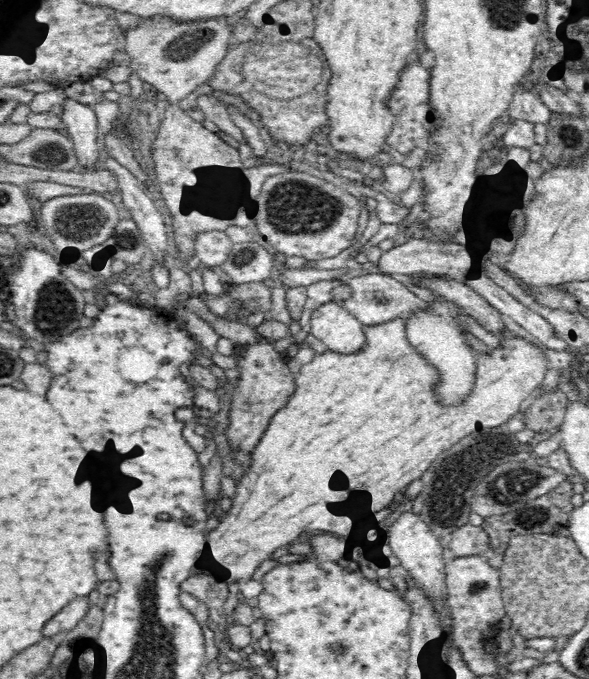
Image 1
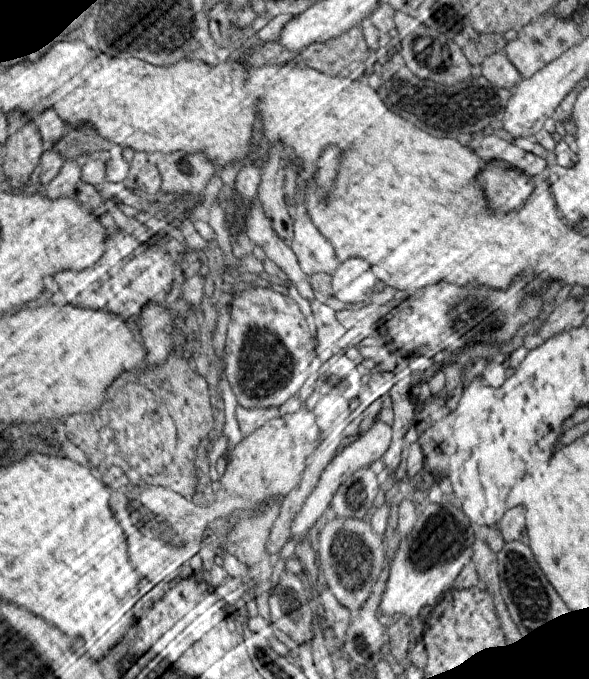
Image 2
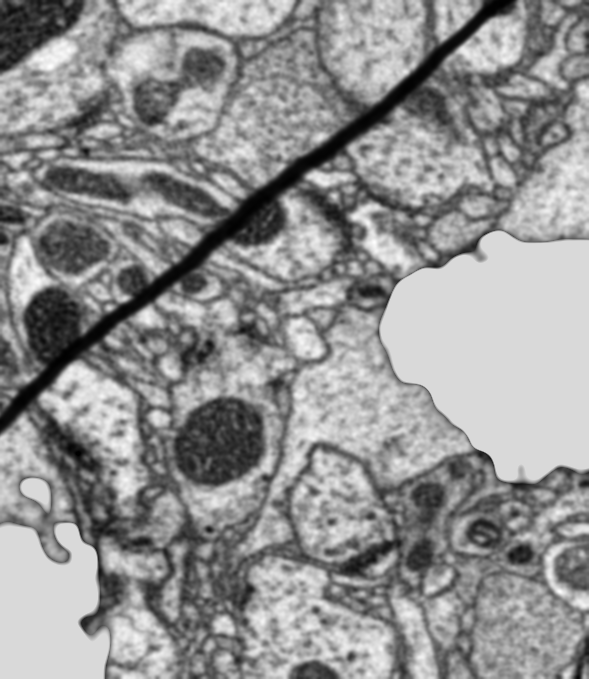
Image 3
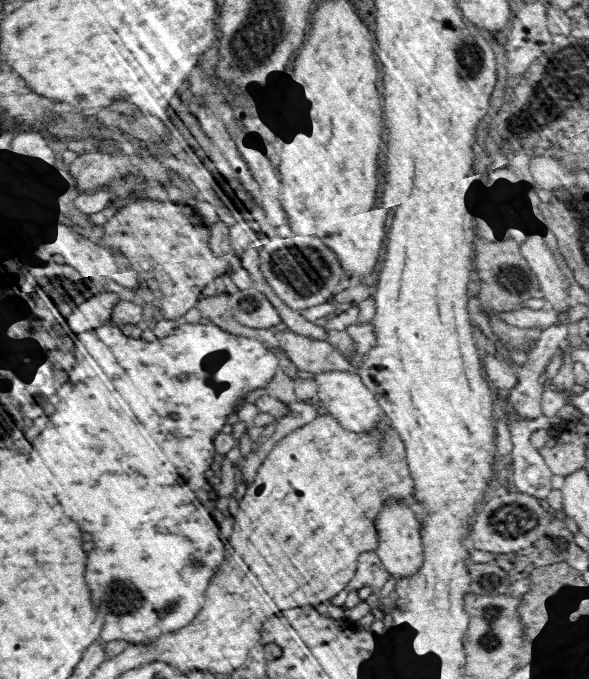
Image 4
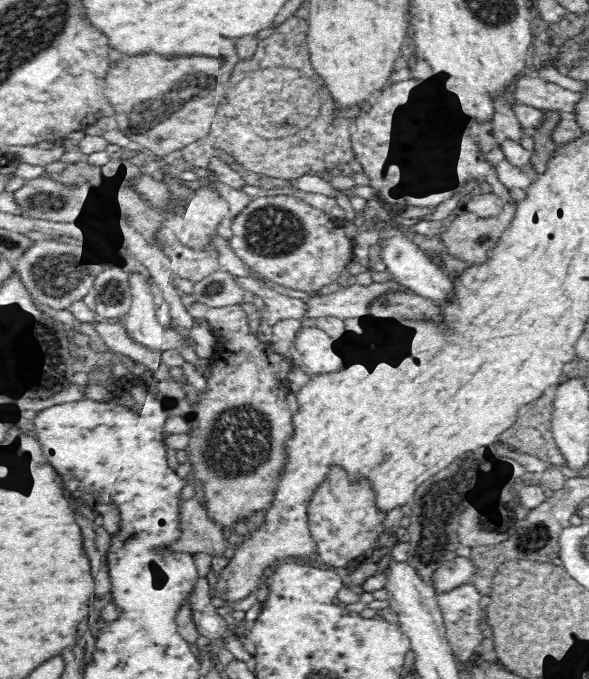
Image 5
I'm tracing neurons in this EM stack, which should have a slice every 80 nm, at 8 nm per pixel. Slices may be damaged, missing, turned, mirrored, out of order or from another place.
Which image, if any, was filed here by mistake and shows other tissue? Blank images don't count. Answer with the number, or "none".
none

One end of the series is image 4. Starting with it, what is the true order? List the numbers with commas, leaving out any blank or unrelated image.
4, 1, 2, 5, 3

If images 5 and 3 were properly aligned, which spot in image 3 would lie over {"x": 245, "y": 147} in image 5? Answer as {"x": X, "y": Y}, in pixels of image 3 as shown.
{"x": 257, "y": 166}

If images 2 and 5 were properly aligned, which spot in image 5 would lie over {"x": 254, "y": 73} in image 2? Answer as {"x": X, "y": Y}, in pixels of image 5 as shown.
{"x": 555, "y": 351}

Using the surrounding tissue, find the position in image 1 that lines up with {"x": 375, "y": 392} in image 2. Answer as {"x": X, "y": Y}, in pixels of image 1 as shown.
{"x": 206, "y": 289}

